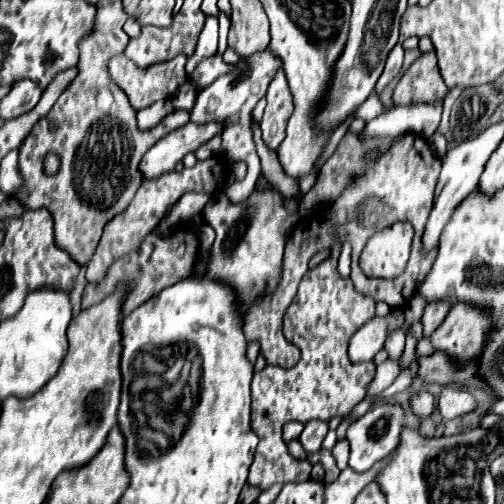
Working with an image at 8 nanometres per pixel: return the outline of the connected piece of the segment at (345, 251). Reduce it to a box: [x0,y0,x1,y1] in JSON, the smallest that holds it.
[338,244,351,276]

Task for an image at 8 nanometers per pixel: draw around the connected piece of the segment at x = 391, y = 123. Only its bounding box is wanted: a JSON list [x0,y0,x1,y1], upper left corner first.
[360,104,442,140]

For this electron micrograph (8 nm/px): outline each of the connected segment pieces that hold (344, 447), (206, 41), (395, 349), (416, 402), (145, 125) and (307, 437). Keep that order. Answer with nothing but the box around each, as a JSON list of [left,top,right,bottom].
[[332,440,350,470],[186,16,218,74],[384,328,404,360],[412,390,434,416],[136,100,174,130],[300,420,328,452]]

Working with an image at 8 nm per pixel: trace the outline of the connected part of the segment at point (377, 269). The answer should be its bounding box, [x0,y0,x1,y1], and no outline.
[360,222,412,278]

